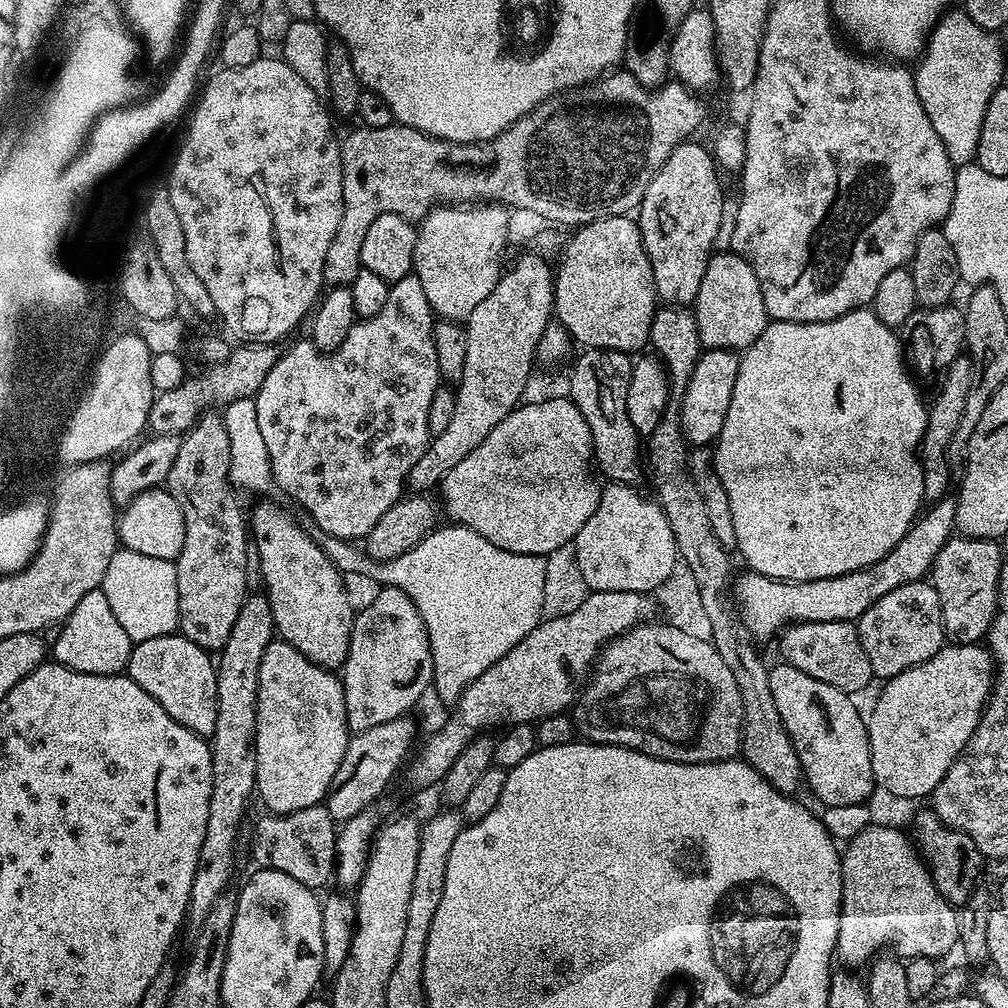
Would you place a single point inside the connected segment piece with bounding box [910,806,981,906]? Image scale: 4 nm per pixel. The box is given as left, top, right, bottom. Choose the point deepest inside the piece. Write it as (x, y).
(948, 853)

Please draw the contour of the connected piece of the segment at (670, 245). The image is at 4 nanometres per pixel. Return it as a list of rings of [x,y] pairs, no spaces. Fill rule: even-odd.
[[[685,142],[674,148],[646,185],[646,194],[638,209],[640,233],[644,239],[644,249],[650,258],[654,274],[656,295],[665,305],[688,306],[695,301],[698,286],[702,286],[702,277],[706,275],[708,260],[714,255],[713,244],[721,221],[723,202],[726,192],[720,189],[720,180],[716,177],[718,165],[713,153],[700,144]]]

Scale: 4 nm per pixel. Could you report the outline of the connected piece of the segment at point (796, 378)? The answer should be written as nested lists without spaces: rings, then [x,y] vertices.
[[[871,307],[854,308],[826,322],[786,322],[772,320],[749,348],[743,349],[738,366],[738,382],[734,382],[734,395],[730,398],[730,410],[726,410],[726,422],[714,441],[716,473],[726,486],[734,514],[735,551],[745,560],[753,572],[769,576],[772,580],[821,580],[838,578],[854,570],[862,570],[878,562],[909,532],[921,515],[924,498],[924,471],[920,465],[920,439],[926,430],[928,410],[926,400],[920,397],[914,381],[908,377],[904,365],[904,352],[893,329],[887,328]]]

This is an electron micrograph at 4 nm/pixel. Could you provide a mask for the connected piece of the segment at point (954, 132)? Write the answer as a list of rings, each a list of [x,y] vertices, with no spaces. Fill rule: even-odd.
[[[949,10],[932,27],[924,51],[915,65],[918,98],[926,110],[926,118],[930,118],[930,126],[934,126],[938,138],[942,138],[942,146],[946,146],[946,154],[951,158],[953,165],[971,164],[975,161],[986,106],[992,95],[1005,83],[1004,48],[1000,45],[1000,38],[997,33],[982,30],[982,26],[970,22],[963,10]]]

